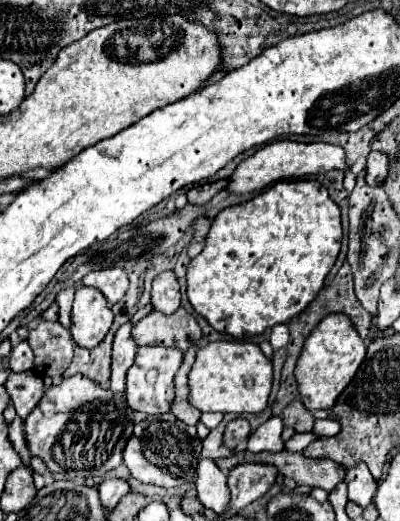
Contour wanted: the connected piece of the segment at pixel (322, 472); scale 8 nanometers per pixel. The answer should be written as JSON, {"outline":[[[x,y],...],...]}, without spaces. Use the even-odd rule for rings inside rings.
{"outline":[[[245,451],[247,461],[255,463],[273,463],[281,475],[291,477],[297,485],[321,487],[331,491],[337,483],[344,480],[346,469],[330,459],[308,459],[303,453],[281,451],[281,453],[249,453]]]}

